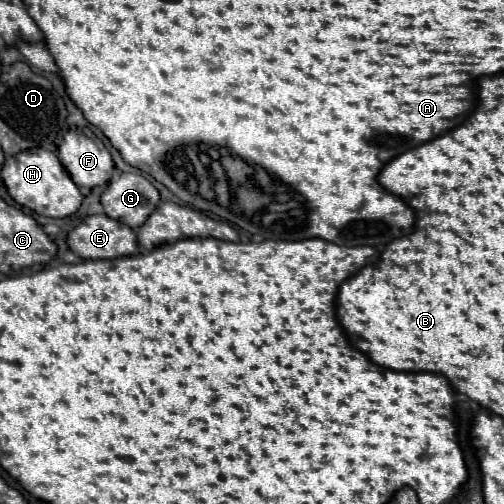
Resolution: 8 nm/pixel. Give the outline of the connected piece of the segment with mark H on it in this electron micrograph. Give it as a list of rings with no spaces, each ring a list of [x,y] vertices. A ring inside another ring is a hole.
[[[45,148],[25,150],[25,152],[19,152],[11,158],[7,158],[3,164],[3,170],[1,170],[1,178],[7,186],[9,196],[17,204],[21,204],[41,216],[67,218],[67,216],[75,214],[83,202],[79,188],[75,186],[75,182],[71,180],[69,172],[63,168],[63,164],[59,162],[57,154],[49,152]]]

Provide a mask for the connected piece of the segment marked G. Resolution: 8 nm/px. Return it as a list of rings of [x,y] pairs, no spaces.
[[[121,174],[119,180],[113,180],[107,184],[103,196],[101,196],[101,204],[105,208],[105,214],[109,218],[121,220],[127,226],[131,226],[133,230],[137,230],[153,212],[153,208],[157,208],[159,204],[159,190],[141,174]]]

